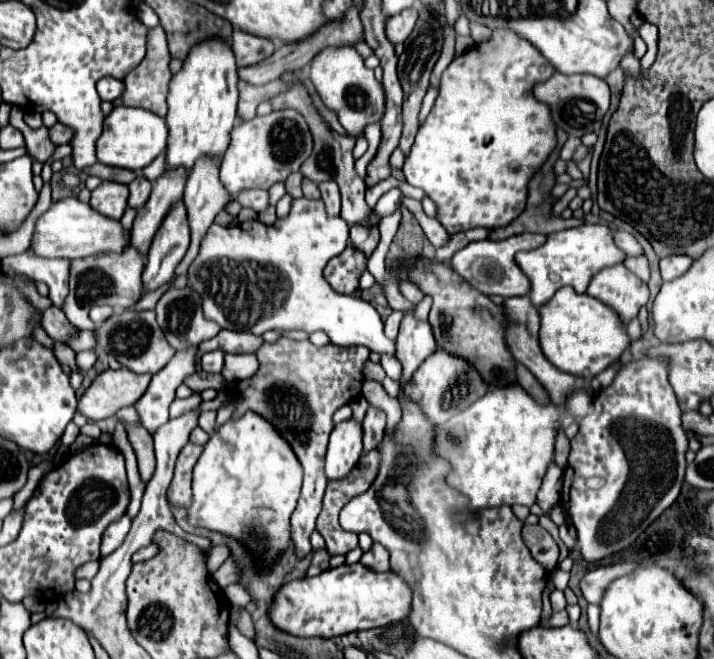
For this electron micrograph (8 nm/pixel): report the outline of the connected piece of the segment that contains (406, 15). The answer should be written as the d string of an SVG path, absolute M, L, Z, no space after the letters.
M409 8L407 12L401 12L401 16L393 16L393 20L387 20L385 34L387 34L389 42L393 46L405 42L407 36L411 34L415 22L417 22L417 10L415 8Z

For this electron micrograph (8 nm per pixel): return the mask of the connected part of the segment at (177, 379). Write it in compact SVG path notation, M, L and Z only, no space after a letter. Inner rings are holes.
M199 346L177 352L169 360L169 364L151 378L149 388L137 400L135 410L151 434L155 434L161 424L167 424L169 406L175 400L175 390L183 384L183 380L187 376L197 372L195 370L197 368L197 364L195 364L197 350L199 350Z

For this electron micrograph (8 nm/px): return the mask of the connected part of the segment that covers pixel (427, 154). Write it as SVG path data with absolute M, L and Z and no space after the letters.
M509 30L493 32L491 40L475 44L445 68L435 106L417 132L403 172L411 186L423 188L437 204L439 222L449 234L479 226L507 226L525 210L527 182L555 148L555 124L549 116L549 106L533 98L533 84L547 80L553 72L555 68L547 64L537 48Z

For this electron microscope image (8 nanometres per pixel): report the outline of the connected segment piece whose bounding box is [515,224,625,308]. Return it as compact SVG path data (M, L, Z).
M581 224L577 228L553 232L547 236L547 242L537 250L515 254L517 266L529 278L529 298L535 308L547 304L553 294L563 286L571 286L577 294L583 294L589 286L591 276L595 276L597 270L623 262L623 258L625 254L613 244L613 232L601 224Z

